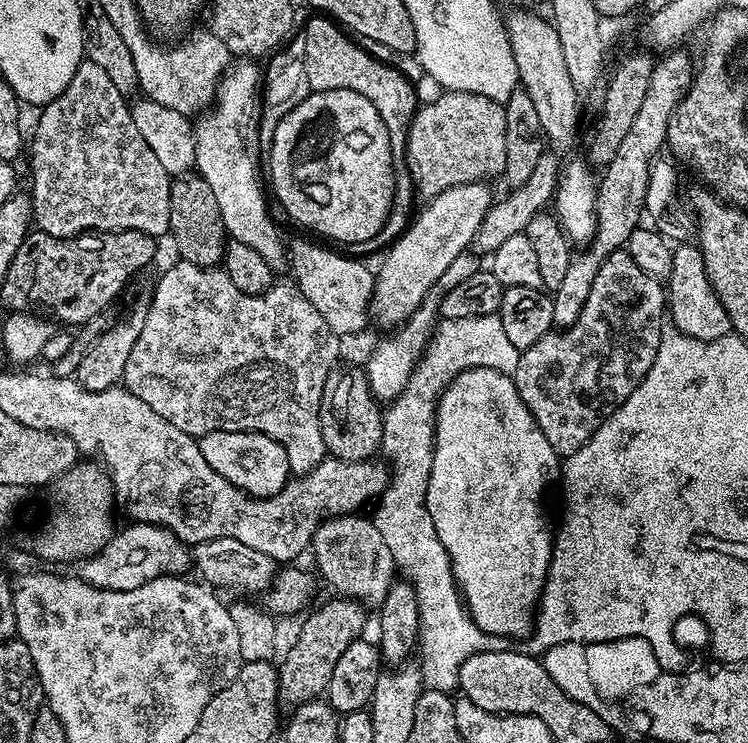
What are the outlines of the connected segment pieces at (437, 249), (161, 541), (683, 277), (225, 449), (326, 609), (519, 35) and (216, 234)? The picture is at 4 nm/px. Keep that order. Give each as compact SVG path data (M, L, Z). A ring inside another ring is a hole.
M484 182L454 186L442 194L431 197L428 204L405 228L404 233L387 249L380 272L375 273L376 288L372 291L370 316L384 330L404 324L414 314L426 292L449 269L451 262L467 253L476 239L478 230L491 210L494 195Z
M132 522L115 533L108 545L93 556L85 556L79 561L79 579L93 584L96 588L110 590L135 590L159 576L179 576L190 568L190 548L174 535L169 528L157 524Z
M680 242L672 248L672 270L666 282L666 300L671 323L690 338L717 340L732 332L730 314L726 306L722 306L706 274L706 262L702 262L702 254L695 243Z
M211 432L199 437L199 441L202 458L206 458L206 462L210 462L210 466L214 466L214 470L218 470L218 474L222 474L226 482L230 482L235 488L241 488L247 496L273 496L288 484L290 473L286 450L282 450L282 446L265 432Z
M332 599L336 600L326 601L317 612L309 611L303 617L298 642L279 661L280 700L283 703L297 706L305 700L323 697L330 674L334 674L334 665L338 663L338 658L342 658L346 646L365 635L364 623L368 620L367 614L364 613L367 612L365 605L358 600Z
M512 12L506 16L510 46L514 50L514 62L520 75L519 87L530 94L534 111L549 141L556 140L563 132L576 128L576 96L578 89L570 82L570 70L566 70L566 58L562 58L562 42L558 42L556 28L551 19L535 16L532 12Z
M185 174L175 177L170 186L170 240L176 243L177 257L190 262L199 268L216 268L223 261L226 229L222 222L222 214L218 214L218 201L210 191L210 186L198 174Z

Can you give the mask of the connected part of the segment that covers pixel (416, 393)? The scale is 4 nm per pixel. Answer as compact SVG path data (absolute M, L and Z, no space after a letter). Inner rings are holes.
M499 315L441 319L432 329L428 344L405 388L383 409L382 452L389 456L390 475L388 486L375 505L376 513L371 513L370 519L386 541L399 575L407 579L418 598L418 663L424 688L434 692L455 693L462 662L475 652L506 648L505 637L491 636L482 631L465 608L452 576L452 559L450 554L446 554L446 546L442 546L428 507L424 505L432 473L432 451L436 449L436 404L444 387L467 368L497 368L511 374L518 366L520 353L521 349L510 343Z

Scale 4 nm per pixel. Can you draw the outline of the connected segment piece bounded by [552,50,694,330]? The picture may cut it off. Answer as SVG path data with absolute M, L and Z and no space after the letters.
M672 50L656 60L656 68L650 78L650 90L646 90L646 99L638 109L634 122L626 138L622 138L622 146L618 146L618 154L606 166L604 177L599 177L596 190L596 230L587 241L585 252L576 252L566 269L562 286L554 290L552 305L554 306L554 325L563 330L578 322L578 314L582 314L582 306L586 306L586 298L594 287L594 278L598 278L598 270L602 262L610 254L621 251L627 245L630 234L642 224L642 209L646 198L646 186L650 182L652 164L665 151L668 143L668 127L672 111L680 105L680 99L688 93L694 75L694 62L681 50Z

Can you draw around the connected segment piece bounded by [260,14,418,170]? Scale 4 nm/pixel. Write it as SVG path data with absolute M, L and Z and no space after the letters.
M312 14L299 32L300 29L267 61L268 72L266 68L262 76L261 141L271 141L278 122L311 92L354 90L354 94L370 98L374 110L382 114L382 122L386 122L390 134L392 164L398 170L403 169L408 151L408 127L418 107L417 85L393 65L370 55L341 25L323 14Z

